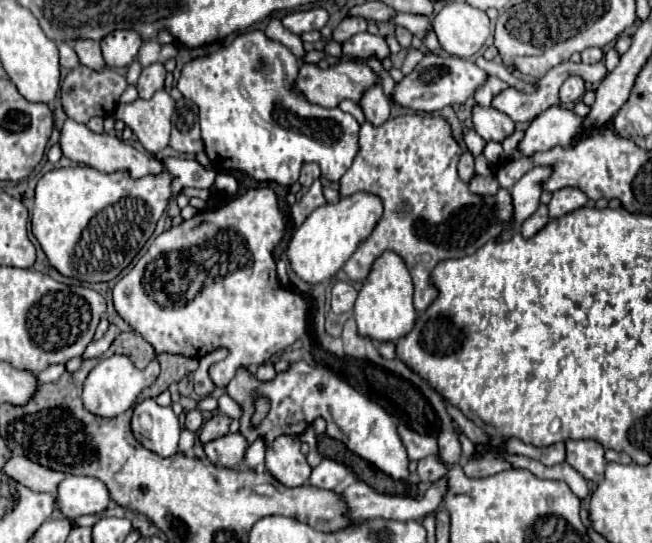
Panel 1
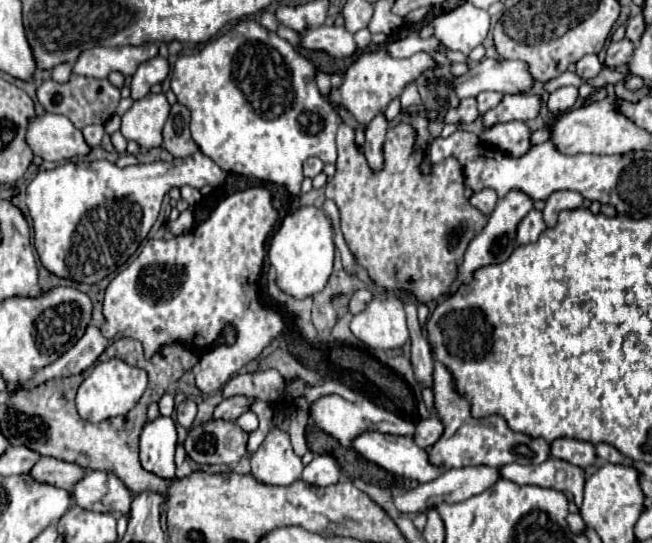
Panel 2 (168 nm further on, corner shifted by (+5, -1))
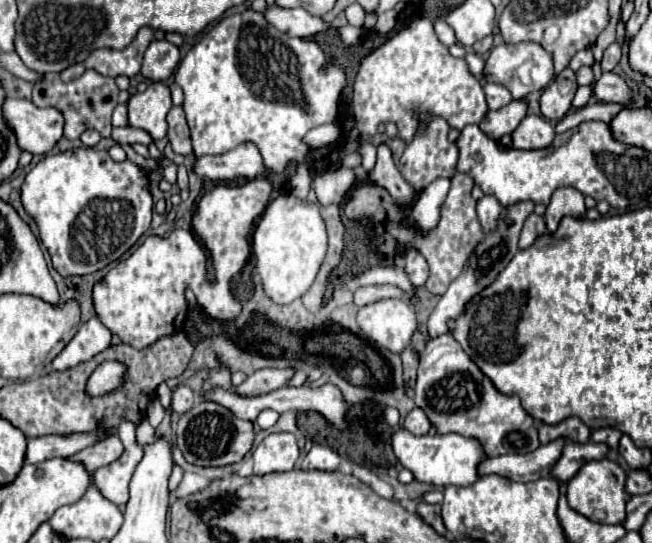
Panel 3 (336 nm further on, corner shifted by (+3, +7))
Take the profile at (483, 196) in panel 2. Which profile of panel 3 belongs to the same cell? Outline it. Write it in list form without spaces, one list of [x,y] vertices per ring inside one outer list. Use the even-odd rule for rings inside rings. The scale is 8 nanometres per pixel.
[[[484,195],[478,201],[478,219],[486,233],[492,231],[492,227],[496,227],[496,219],[498,219],[500,211],[502,211],[502,205],[498,203],[498,199],[494,195]]]

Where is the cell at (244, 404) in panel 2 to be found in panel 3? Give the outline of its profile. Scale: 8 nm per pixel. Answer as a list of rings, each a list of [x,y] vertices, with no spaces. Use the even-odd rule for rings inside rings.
[[[260,369],[260,371],[252,373],[244,383],[234,387],[234,391],[240,397],[266,395],[270,391],[284,387],[292,375],[294,375],[294,369]]]

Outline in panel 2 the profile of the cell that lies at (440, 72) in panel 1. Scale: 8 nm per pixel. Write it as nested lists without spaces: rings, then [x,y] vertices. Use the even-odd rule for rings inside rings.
[[[482,59],[470,67],[470,71],[458,77],[452,87],[460,99],[476,97],[482,91],[498,91],[502,95],[526,93],[534,85],[526,63],[510,59]]]

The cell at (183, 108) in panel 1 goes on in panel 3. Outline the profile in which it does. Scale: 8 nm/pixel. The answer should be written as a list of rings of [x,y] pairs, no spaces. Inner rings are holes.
[[[172,107],[168,113],[168,139],[178,155],[190,155],[192,153],[192,141],[190,141],[190,129],[186,125],[184,109]]]

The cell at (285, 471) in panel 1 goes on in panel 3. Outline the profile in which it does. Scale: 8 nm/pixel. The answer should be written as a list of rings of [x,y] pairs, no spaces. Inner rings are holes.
[[[270,433],[252,451],[252,457],[254,457],[256,475],[282,473],[282,471],[294,469],[298,457],[300,457],[300,449],[298,449],[296,437],[292,433]]]

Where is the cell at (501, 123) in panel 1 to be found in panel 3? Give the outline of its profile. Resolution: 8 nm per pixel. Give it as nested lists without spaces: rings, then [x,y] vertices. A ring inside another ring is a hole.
[[[526,115],[522,123],[512,133],[512,147],[514,149],[540,149],[548,147],[554,139],[554,127],[550,121],[538,115]]]

